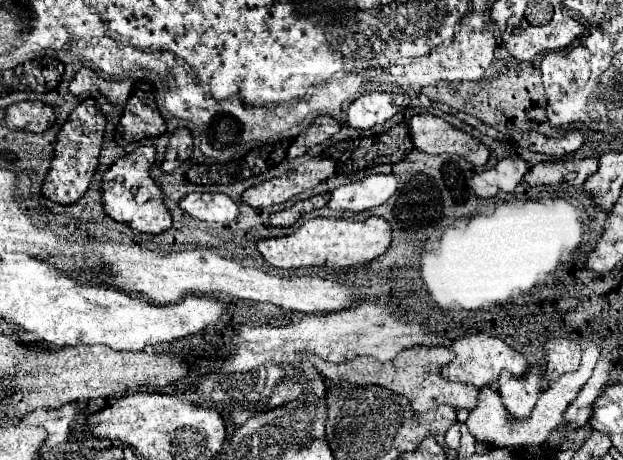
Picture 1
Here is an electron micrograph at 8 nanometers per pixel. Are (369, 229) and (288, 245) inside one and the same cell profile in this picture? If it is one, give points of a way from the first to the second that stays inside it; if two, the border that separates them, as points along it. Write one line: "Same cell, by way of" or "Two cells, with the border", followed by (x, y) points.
Same cell, by way of (359, 234)

